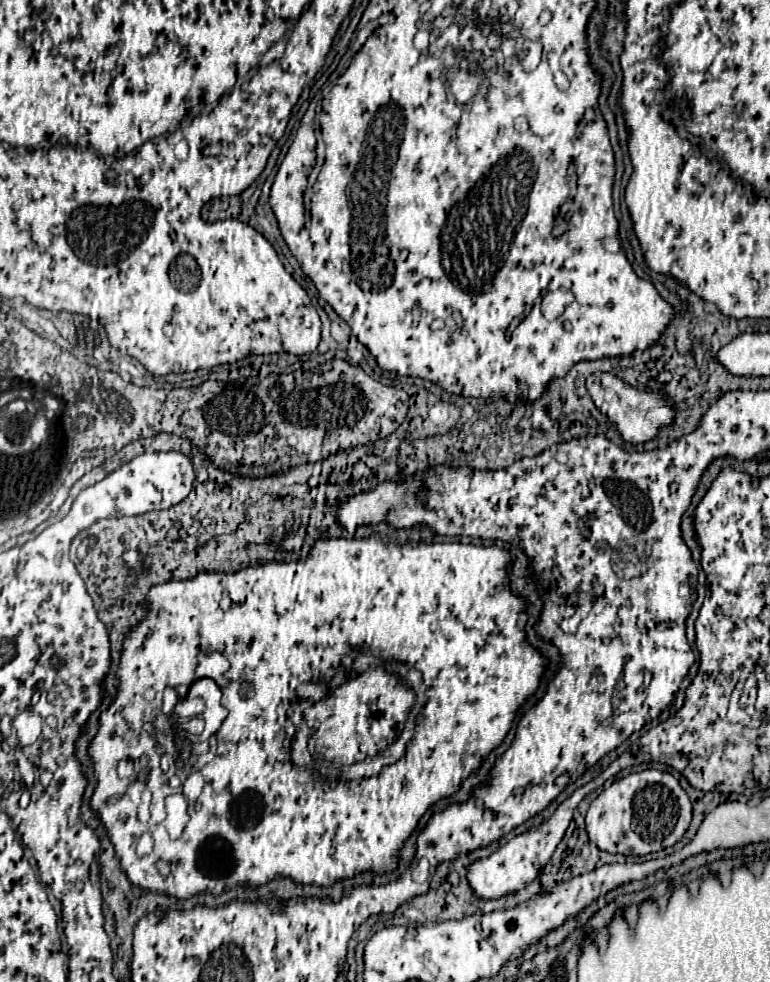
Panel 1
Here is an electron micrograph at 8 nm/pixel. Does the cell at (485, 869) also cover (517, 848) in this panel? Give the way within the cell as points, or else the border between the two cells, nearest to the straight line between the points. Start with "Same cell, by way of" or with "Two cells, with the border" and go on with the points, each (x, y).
Same cell, by way of (490, 864)

